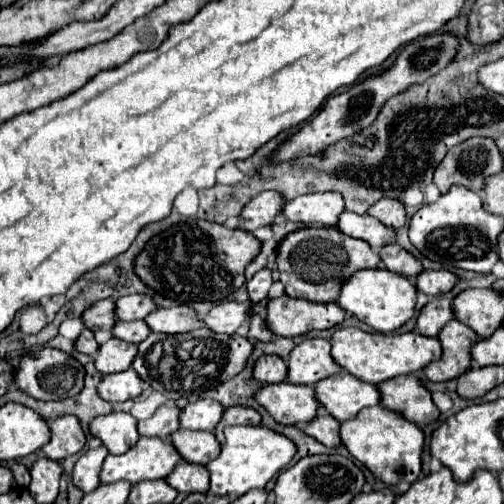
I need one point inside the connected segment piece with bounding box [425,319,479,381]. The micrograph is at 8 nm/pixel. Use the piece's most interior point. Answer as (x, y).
(456, 339)

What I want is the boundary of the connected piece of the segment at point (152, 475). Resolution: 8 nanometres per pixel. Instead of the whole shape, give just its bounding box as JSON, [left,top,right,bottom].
[101,437,183,485]

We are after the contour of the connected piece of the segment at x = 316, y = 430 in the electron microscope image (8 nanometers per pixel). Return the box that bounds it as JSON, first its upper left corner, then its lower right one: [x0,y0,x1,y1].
[305,415,341,447]

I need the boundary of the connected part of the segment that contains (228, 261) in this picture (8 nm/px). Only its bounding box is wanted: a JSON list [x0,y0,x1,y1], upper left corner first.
[135,219,261,303]

